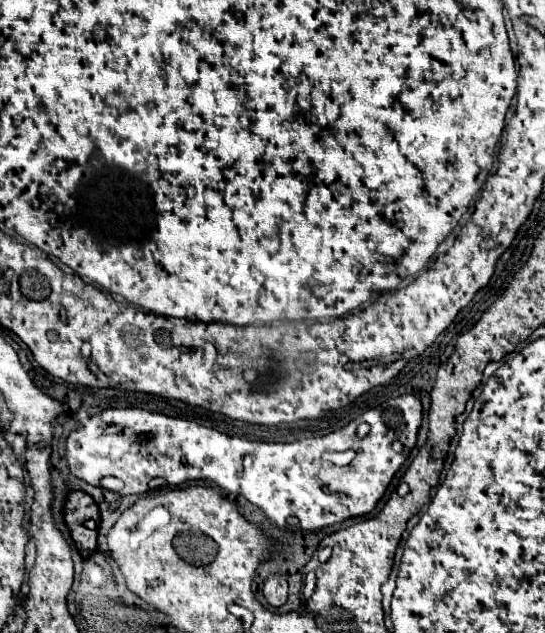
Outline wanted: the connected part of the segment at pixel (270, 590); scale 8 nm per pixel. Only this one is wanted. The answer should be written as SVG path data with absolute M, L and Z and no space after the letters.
M269 577L265 581L265 587L263 587L263 595L267 599L269 605L273 607L281 607L287 603L287 579L285 577Z

